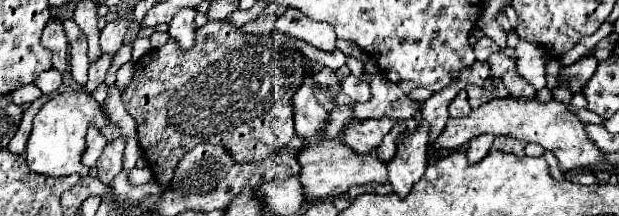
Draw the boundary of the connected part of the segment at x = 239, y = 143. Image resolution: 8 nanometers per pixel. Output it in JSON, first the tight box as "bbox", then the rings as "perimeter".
{"bbox":[122,22,304,186],"perimeter":[[[208,22],[204,24],[202,28],[196,30],[196,44],[192,50],[188,52],[182,52],[178,48],[178,44],[174,40],[168,40],[162,48],[158,50],[150,50],[146,52],[136,64],[134,64],[134,76],[130,80],[130,84],[126,86],[126,90],[122,92],[122,102],[128,110],[128,114],[136,120],[136,126],[138,126],[138,144],[142,148],[142,154],[150,166],[150,170],[154,172],[156,176],[156,182],[160,186],[168,186],[168,182],[172,180],[172,172],[174,172],[174,166],[176,162],[188,152],[192,150],[196,144],[200,142],[210,142],[210,144],[222,144],[228,152],[232,152],[234,160],[236,162],[260,162],[260,160],[266,160],[270,154],[274,154],[276,150],[284,148],[292,136],[294,136],[294,122],[292,122],[292,110],[290,110],[290,98],[294,96],[296,88],[300,86],[302,82],[302,74],[304,74],[304,68],[302,68],[302,54],[298,52],[298,48],[292,44],[292,38],[290,36],[284,36],[280,32],[274,32],[274,34],[262,34],[262,36],[252,36],[252,34],[244,34],[240,32],[240,28],[228,24],[228,22]]]}

